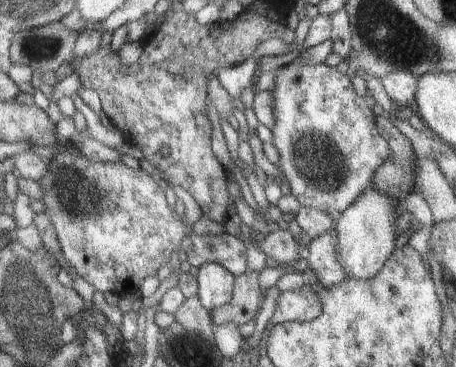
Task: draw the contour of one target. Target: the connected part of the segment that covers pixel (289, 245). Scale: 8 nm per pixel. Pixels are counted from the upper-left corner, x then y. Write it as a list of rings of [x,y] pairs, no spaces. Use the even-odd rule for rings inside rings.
[[[278,229],[264,236],[256,244],[256,248],[278,265],[287,265],[299,258],[297,243],[293,237],[287,229]]]

